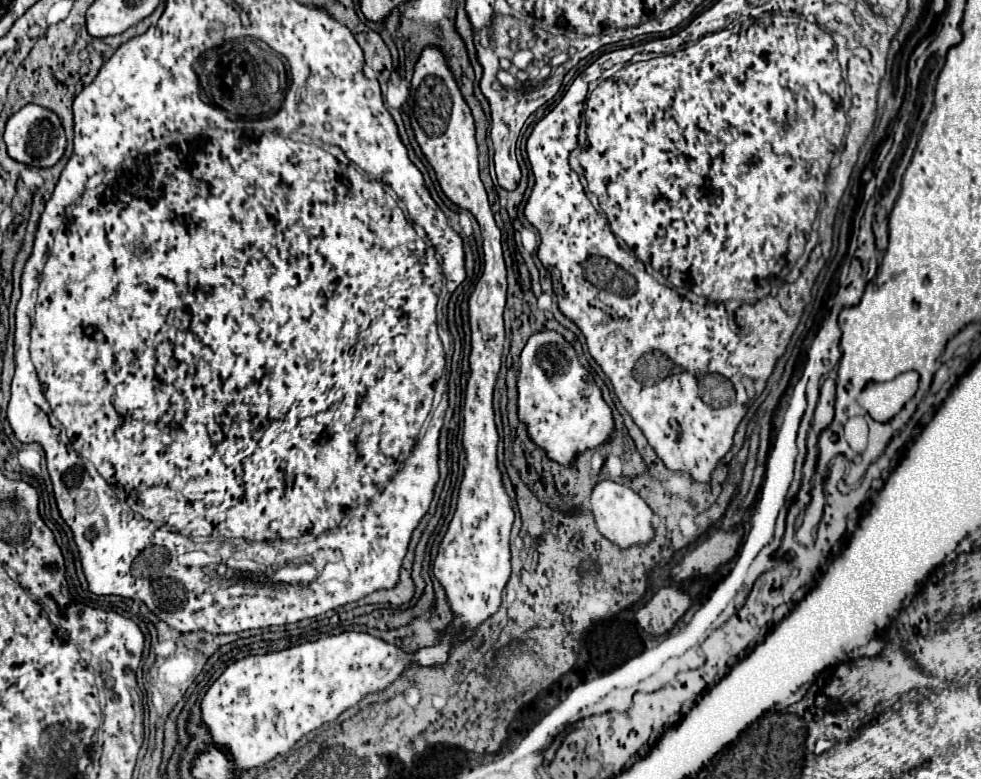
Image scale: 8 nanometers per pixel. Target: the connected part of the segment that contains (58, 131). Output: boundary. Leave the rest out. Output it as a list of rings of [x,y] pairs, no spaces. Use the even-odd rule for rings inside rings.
[[[27,104],[7,120],[5,144],[7,144],[7,154],[13,160],[35,168],[47,168],[47,166],[53,166],[63,156],[65,132],[63,132],[61,120],[53,110],[37,104]]]

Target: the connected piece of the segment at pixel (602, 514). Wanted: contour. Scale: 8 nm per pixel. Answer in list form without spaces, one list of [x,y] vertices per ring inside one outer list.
[[[601,480],[593,486],[593,492],[589,496],[589,506],[595,516],[595,524],[599,532],[611,542],[615,542],[617,546],[627,548],[631,544],[647,544],[653,538],[653,528],[651,528],[653,512],[645,504],[645,500],[629,486],[623,486],[611,480]]]

